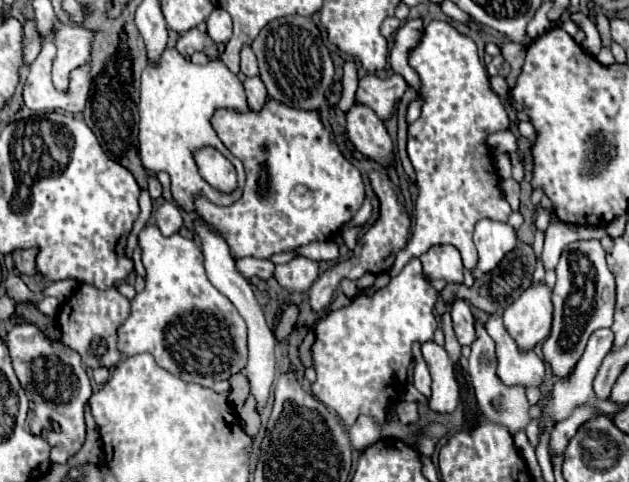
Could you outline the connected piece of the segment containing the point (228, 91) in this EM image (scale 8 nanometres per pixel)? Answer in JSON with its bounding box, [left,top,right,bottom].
[138,48,248,212]

